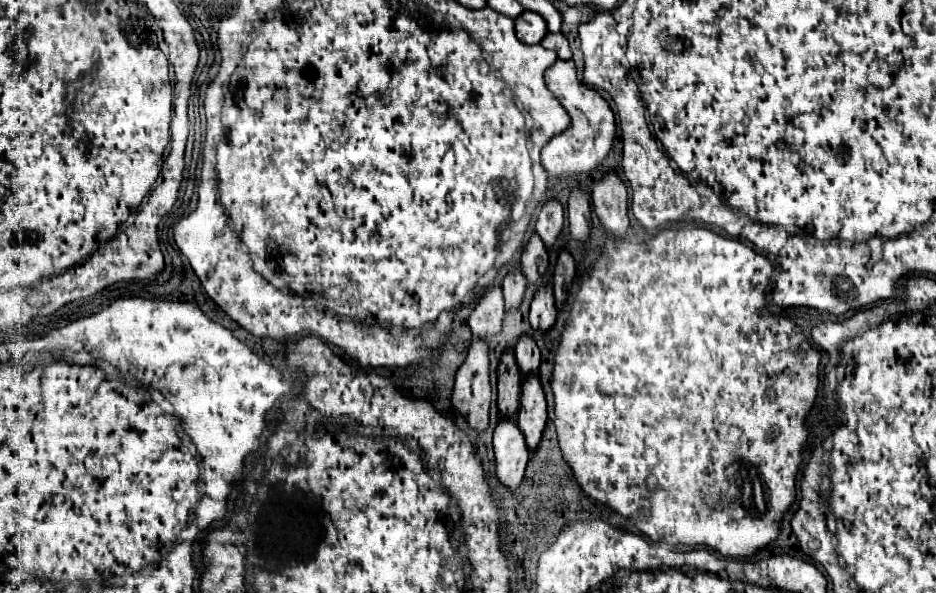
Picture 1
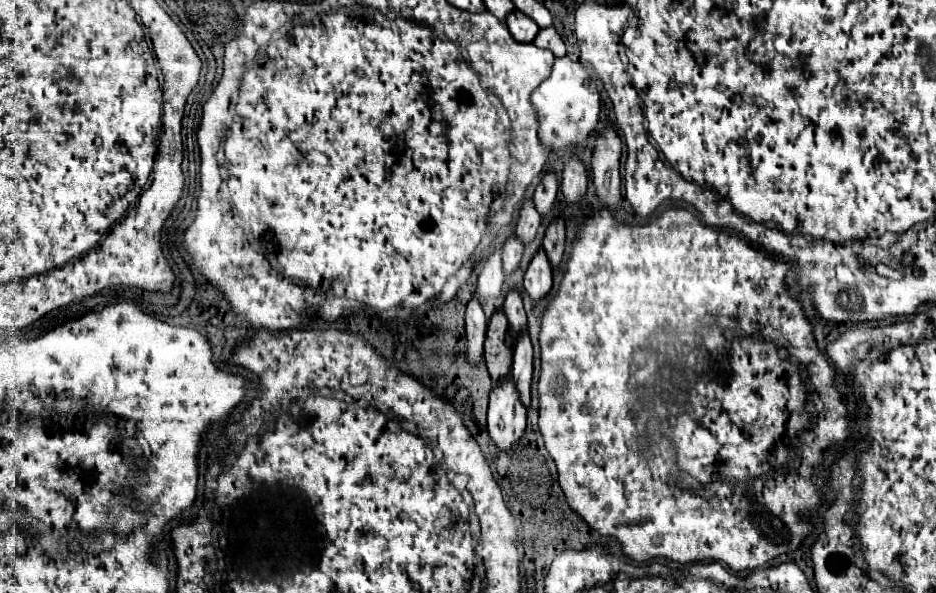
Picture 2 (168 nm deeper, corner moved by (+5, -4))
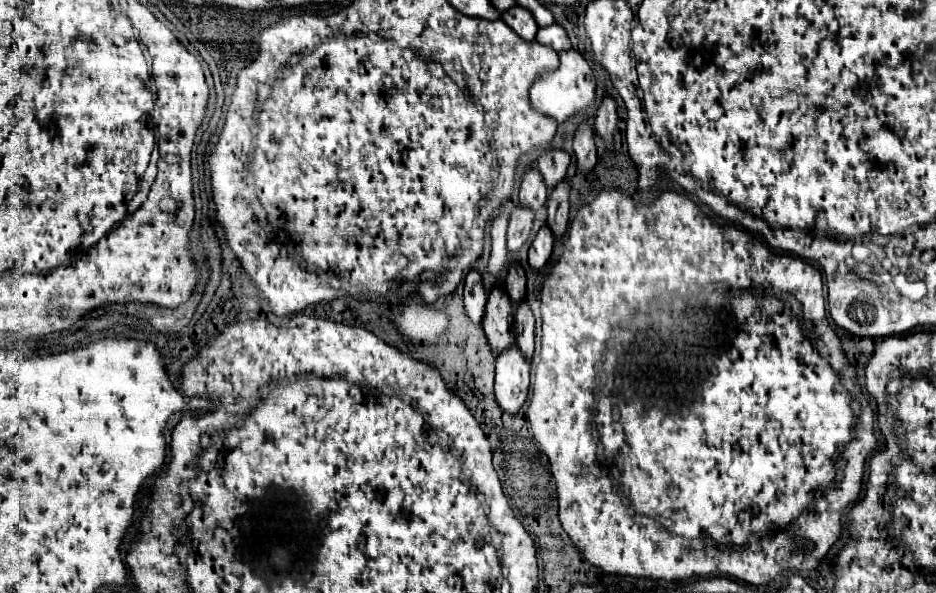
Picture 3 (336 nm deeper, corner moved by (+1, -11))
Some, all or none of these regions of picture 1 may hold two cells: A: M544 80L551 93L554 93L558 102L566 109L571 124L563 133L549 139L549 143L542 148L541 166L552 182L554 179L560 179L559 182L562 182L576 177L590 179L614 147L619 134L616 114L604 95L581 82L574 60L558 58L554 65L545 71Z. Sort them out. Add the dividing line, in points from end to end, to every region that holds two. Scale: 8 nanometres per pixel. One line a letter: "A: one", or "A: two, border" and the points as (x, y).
A: one

